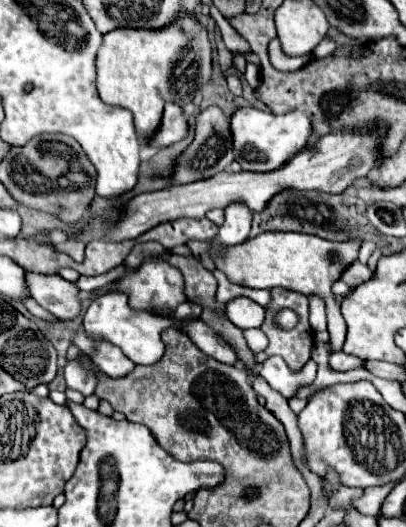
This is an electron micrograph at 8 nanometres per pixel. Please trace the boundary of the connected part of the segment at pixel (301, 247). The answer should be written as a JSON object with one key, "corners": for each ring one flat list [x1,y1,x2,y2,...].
{"corners":[[261,233,255,239,249,239,235,247,225,247,219,241,213,241,213,259,217,267,239,285,249,285,255,289,273,289,283,287,287,291,297,291,303,295,317,295,325,301,327,311,327,329,331,335,333,351,339,351,345,343,345,319,337,317,337,301,331,291,331,285,339,281,341,273,357,261,361,239,351,239,343,243,323,241,315,235,305,233]]}

